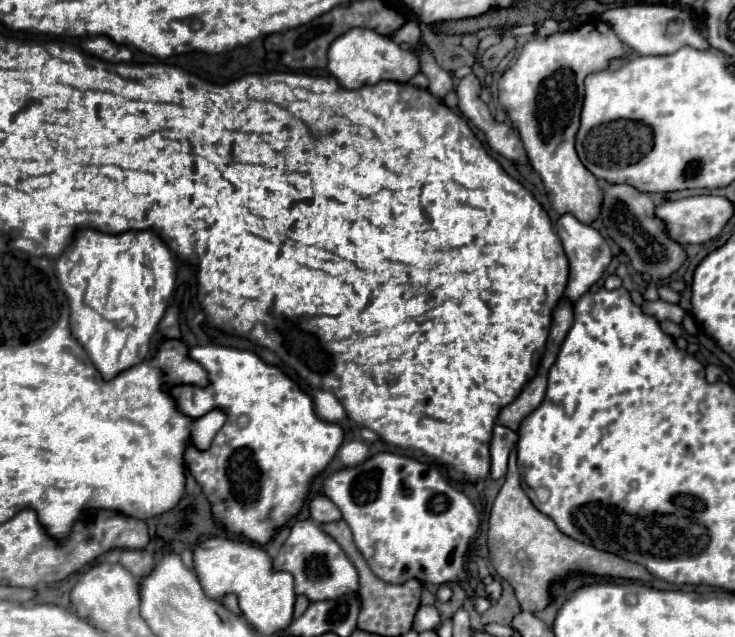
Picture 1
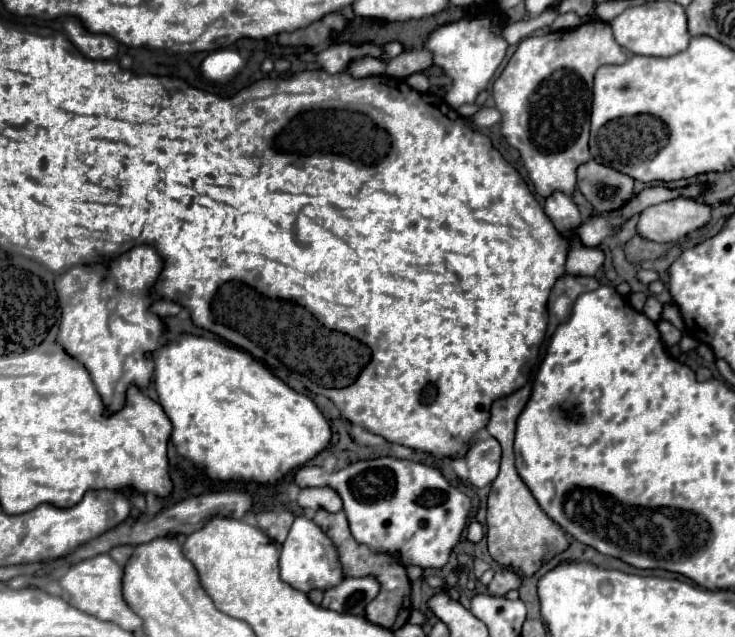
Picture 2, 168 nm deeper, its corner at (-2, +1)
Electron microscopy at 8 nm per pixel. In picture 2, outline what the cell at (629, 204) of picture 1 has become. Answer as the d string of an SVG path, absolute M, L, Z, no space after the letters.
M589 161L577 169L577 189L595 207L597 213L623 209L633 197L635 181L611 167Z

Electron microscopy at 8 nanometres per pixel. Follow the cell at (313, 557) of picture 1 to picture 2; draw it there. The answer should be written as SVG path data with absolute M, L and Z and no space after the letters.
M303 515L297 517L289 529L289 535L281 549L279 567L281 567L281 579L289 583L293 589L299 589L303 593L309 593L311 589L327 591L345 579L337 547L311 519Z

